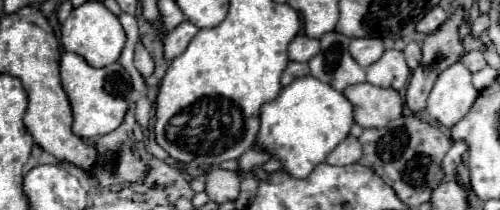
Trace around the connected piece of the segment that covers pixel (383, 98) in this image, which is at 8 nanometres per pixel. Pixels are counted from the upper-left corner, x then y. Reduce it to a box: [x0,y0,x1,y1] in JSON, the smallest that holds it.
[344,82,404,128]

